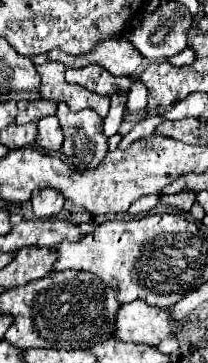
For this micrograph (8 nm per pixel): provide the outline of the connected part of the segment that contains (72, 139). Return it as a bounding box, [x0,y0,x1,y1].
[57,103,109,169]

